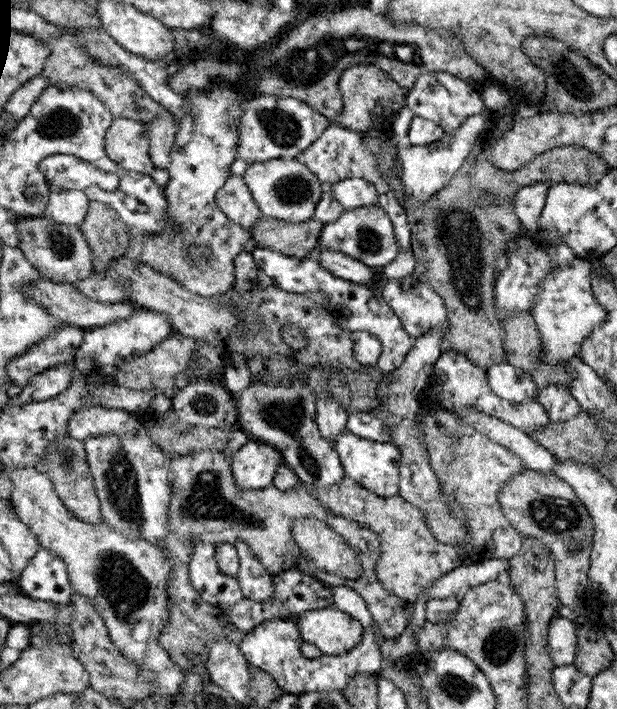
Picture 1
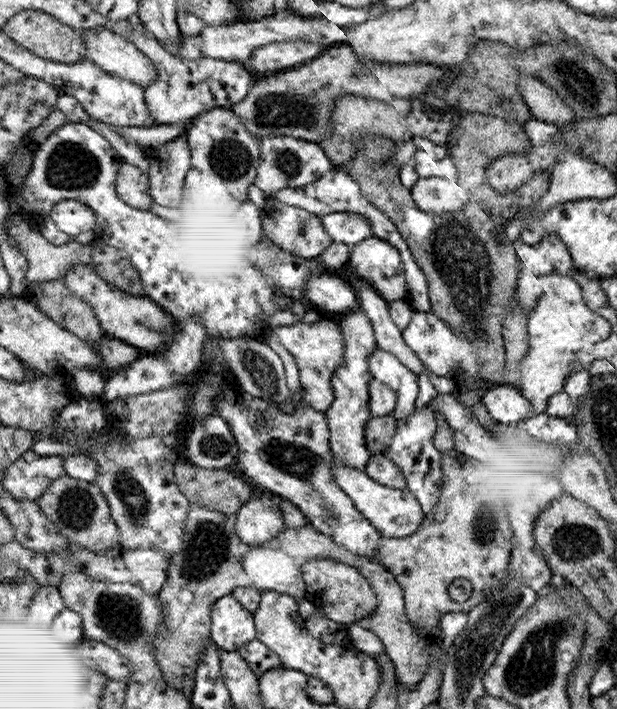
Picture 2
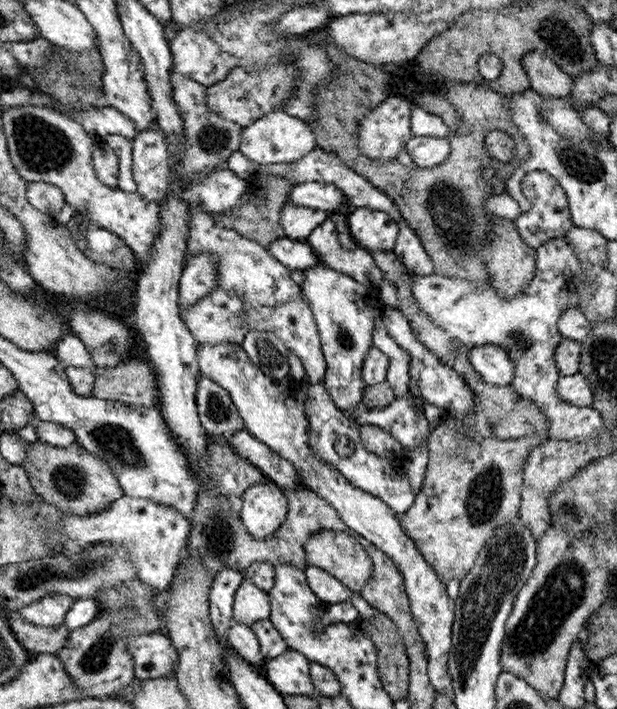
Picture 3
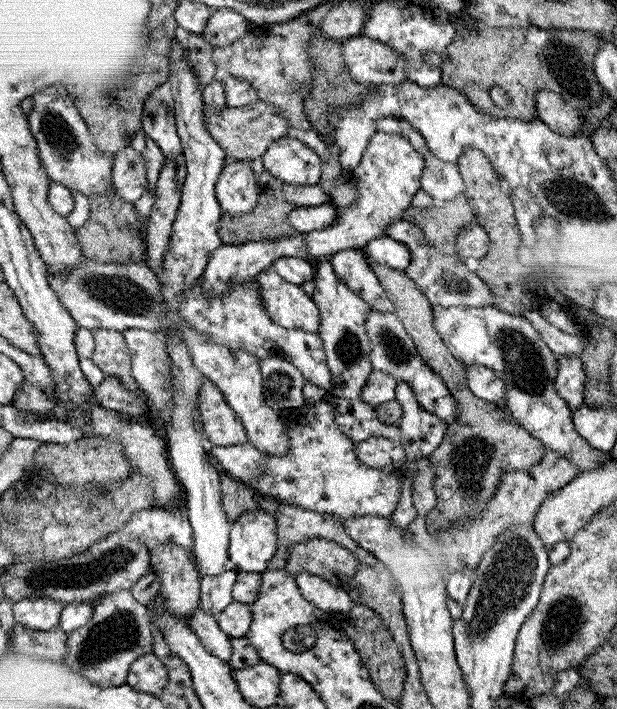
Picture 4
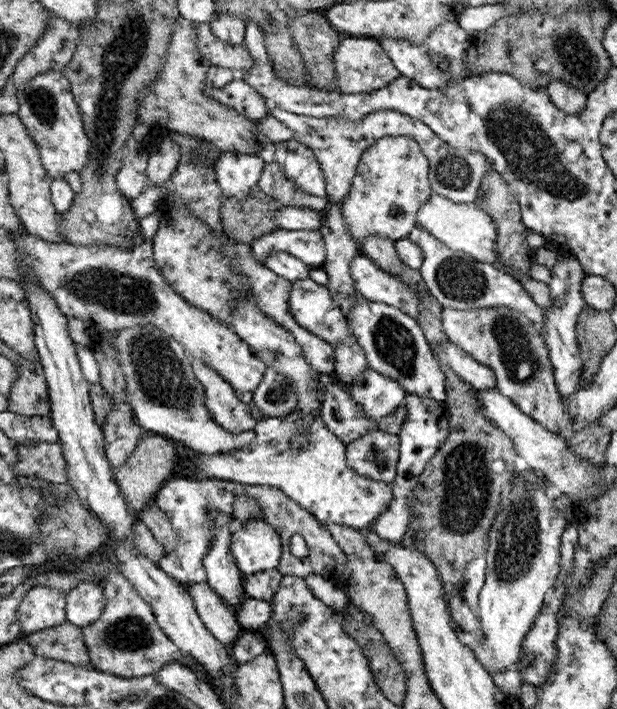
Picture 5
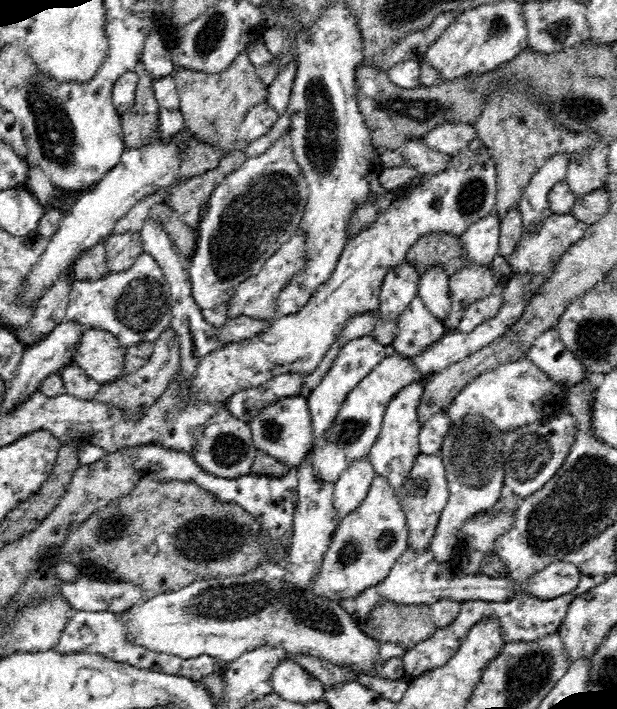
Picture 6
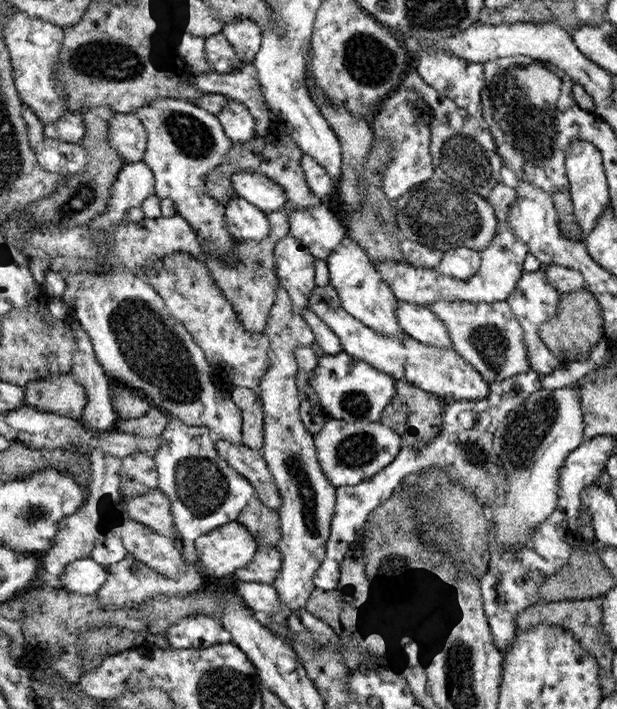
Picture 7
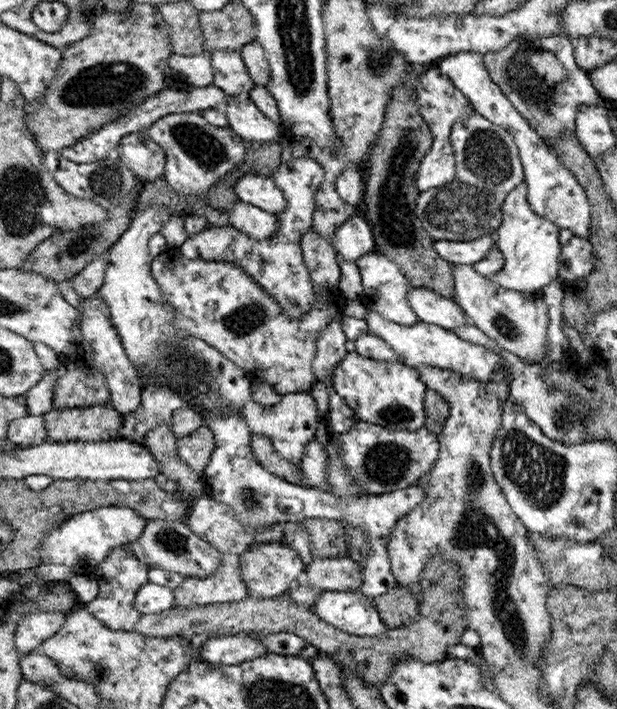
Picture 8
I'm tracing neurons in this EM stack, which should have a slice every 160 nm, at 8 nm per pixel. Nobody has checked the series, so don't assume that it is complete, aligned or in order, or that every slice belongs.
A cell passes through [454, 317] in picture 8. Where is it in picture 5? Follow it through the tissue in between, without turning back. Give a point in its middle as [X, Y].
[481, 377]

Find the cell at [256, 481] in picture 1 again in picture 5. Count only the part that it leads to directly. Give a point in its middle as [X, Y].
[256, 546]

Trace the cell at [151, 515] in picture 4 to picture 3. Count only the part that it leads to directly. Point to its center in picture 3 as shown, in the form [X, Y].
[154, 536]

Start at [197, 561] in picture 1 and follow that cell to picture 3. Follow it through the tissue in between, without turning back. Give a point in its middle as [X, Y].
[251, 604]

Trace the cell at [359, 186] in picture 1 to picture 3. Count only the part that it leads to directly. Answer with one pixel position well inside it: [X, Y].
[317, 195]

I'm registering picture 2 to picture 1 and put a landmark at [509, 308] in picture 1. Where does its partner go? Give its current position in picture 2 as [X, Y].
[514, 344]

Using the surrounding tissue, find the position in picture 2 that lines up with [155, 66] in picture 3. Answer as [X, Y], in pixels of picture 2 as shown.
[187, 84]

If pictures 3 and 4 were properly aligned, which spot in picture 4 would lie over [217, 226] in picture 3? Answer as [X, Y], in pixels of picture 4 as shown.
[229, 244]

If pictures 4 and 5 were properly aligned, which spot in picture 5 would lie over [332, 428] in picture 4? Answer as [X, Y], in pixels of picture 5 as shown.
[329, 427]

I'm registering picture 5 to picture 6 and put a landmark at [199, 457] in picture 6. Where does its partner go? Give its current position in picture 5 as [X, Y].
[379, 487]

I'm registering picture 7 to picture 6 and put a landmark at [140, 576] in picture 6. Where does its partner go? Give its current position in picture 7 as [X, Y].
[453, 568]

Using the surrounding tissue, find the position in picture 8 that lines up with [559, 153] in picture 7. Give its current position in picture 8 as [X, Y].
[574, 138]

